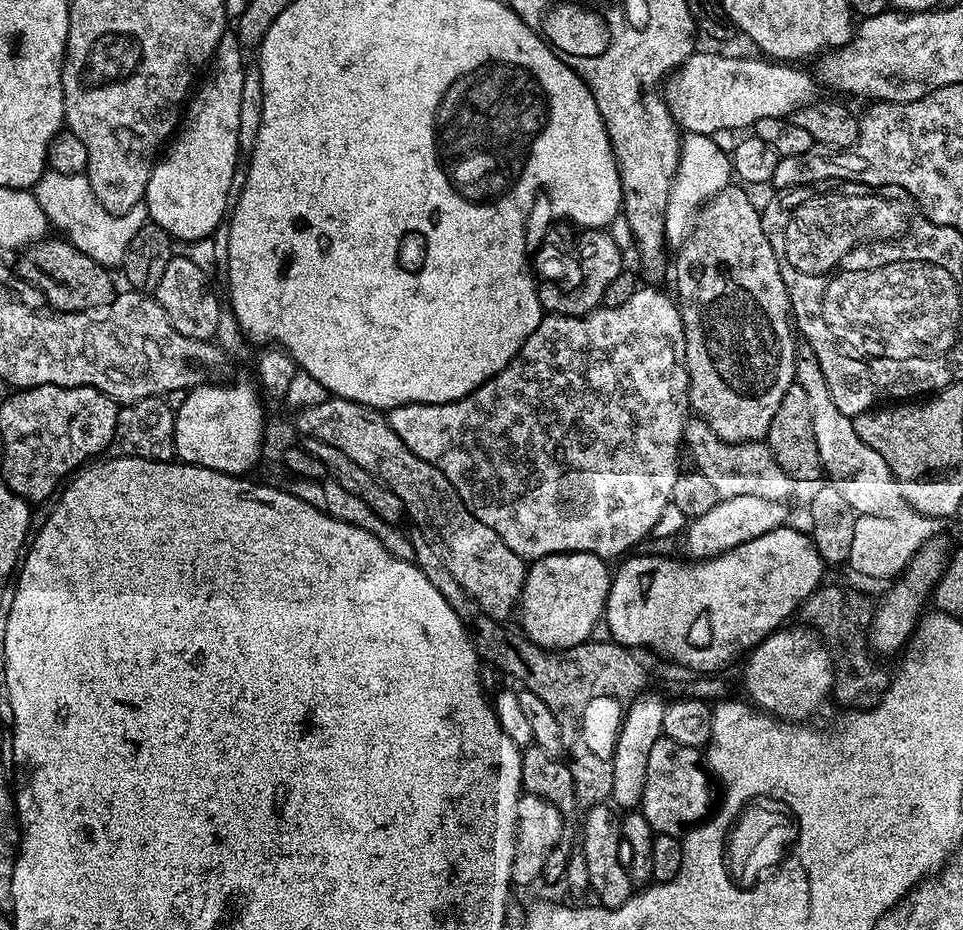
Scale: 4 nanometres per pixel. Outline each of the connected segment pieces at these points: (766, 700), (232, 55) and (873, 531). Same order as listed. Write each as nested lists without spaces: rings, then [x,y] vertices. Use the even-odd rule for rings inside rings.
[[[807,626],[792,627],[777,628],[747,653],[743,661],[743,695],[769,717],[808,722],[823,710],[824,703],[832,696],[832,656],[817,632]]]
[[[232,30],[225,31],[224,37],[218,42],[210,61],[213,76],[200,89],[198,89],[199,87],[195,89],[196,97],[194,97],[194,92],[191,99],[187,101],[182,123],[179,125],[174,139],[167,145],[168,153],[166,153],[166,148],[163,155],[152,166],[150,182],[143,203],[148,205],[149,221],[162,226],[162,230],[166,230],[173,241],[206,239],[225,223],[226,213],[230,208],[230,197],[233,195],[232,183],[235,180],[237,183],[238,180],[236,163],[242,159],[238,140],[238,106],[242,102],[242,82],[244,81],[246,61],[240,52],[244,53],[237,33]]]
[[[902,508],[886,515],[866,515],[859,513],[854,522],[854,531],[851,535],[850,550],[848,551],[847,565],[858,574],[868,578],[897,577],[903,571],[903,566],[911,559],[913,553],[925,543],[933,539],[939,532],[941,521],[937,517],[923,516],[909,508]]]

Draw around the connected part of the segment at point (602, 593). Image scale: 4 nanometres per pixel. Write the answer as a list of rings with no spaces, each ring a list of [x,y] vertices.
[[[556,552],[531,561],[524,574],[518,605],[519,627],[523,635],[540,648],[573,648],[589,639],[594,622],[606,612],[608,591],[612,585],[609,565],[589,552]]]

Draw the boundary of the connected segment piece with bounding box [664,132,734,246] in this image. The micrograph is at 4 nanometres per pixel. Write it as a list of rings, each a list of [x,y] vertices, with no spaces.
[[[687,133],[680,142],[678,170],[670,186],[670,198],[664,215],[664,239],[669,245],[678,246],[688,236],[700,208],[728,184],[733,183],[732,158],[716,145],[717,141],[706,134]]]

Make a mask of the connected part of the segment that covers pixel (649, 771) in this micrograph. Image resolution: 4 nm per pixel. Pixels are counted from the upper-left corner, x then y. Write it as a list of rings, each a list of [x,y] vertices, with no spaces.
[[[667,738],[654,742],[654,747],[650,749],[650,762],[646,766],[646,784],[639,806],[639,811],[644,813],[654,833],[680,836],[709,815],[713,804],[708,776],[710,772],[702,759],[701,749],[682,746],[682,742]]]

